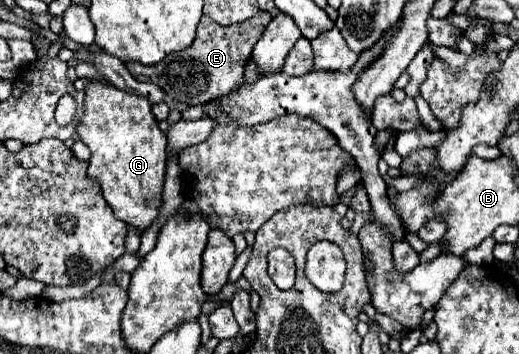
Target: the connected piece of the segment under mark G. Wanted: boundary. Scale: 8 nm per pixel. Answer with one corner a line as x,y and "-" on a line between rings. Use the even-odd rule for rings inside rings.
89,79
85,87
85,113
77,125
77,135
91,151
89,175
101,185
113,213
145,231
159,215
157,207
161,203
167,163
167,137
151,113
151,101

